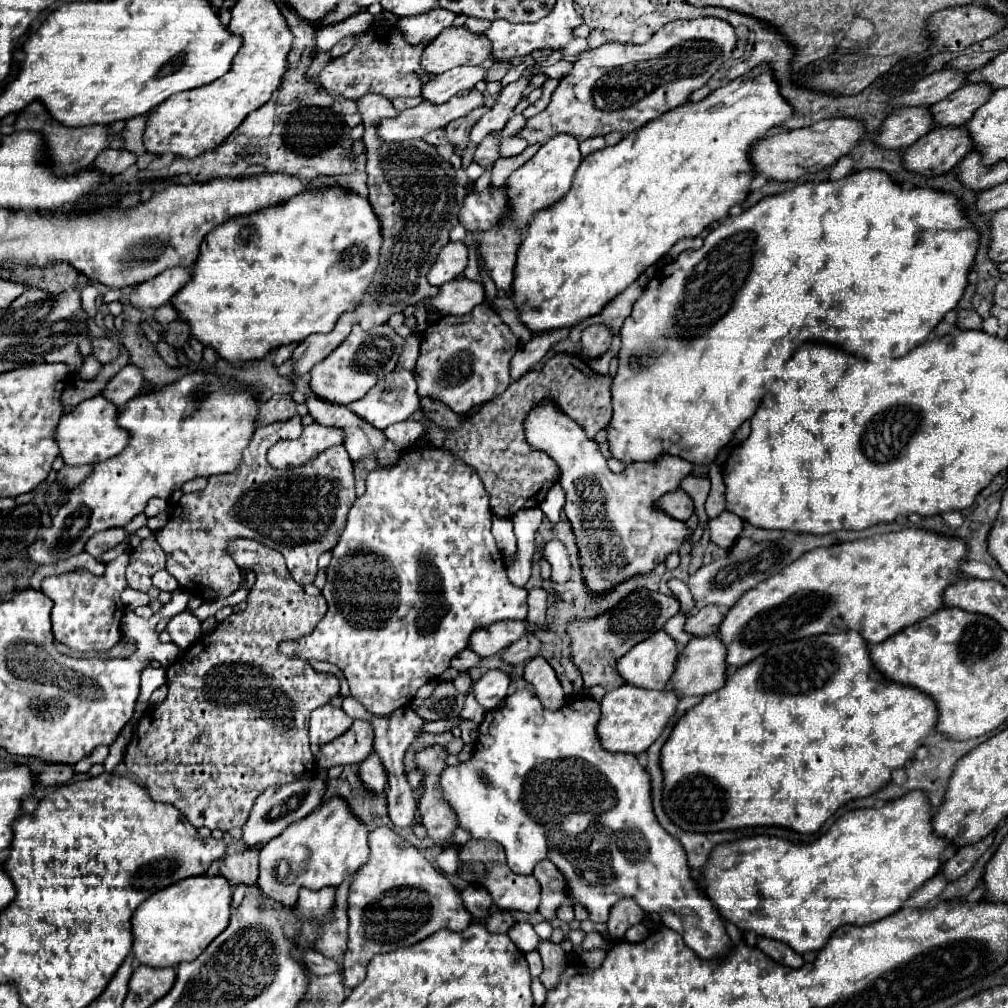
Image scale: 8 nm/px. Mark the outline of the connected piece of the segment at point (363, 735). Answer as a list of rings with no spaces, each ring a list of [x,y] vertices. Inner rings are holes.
[[[355,720],[353,726],[337,740],[321,746],[321,754],[317,756],[319,768],[359,764],[373,754],[373,728],[365,720]]]

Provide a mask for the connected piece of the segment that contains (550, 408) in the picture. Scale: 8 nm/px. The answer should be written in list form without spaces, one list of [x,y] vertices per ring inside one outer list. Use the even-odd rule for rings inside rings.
[[[549,398],[531,408],[525,416],[523,430],[527,444],[551,456],[561,470],[559,484],[567,496],[565,514],[573,524],[581,552],[583,576],[593,594],[609,590],[617,582],[623,582],[639,572],[649,572],[663,562],[667,554],[679,552],[691,530],[687,522],[671,518],[665,510],[657,510],[655,504],[657,498],[667,492],[679,490],[681,480],[691,472],[691,464],[687,460],[661,454],[655,462],[633,462],[625,472],[611,472],[599,450],[599,442],[587,438],[585,430],[581,430],[581,426]],[[583,492],[589,506],[585,506]],[[601,540],[607,540],[607,546],[599,544]]]

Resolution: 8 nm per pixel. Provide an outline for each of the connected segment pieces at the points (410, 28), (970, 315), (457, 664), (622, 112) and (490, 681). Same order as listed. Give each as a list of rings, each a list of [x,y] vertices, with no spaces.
[[[437,8],[419,16],[401,18],[397,24],[399,30],[405,34],[405,38],[409,38],[409,42],[431,42],[437,36],[437,32],[451,26],[455,18],[457,18],[455,12]]]
[[[959,310],[959,316],[957,316],[957,326],[961,330],[967,330],[967,328],[981,328],[983,320],[981,316],[975,312],[975,310]]]
[[[463,650],[461,654],[457,654],[457,658],[453,658],[453,662],[451,662],[451,668],[455,668],[457,672],[461,672],[461,674],[465,674],[465,672],[469,672],[473,666],[477,666],[477,664],[481,664],[481,656],[479,654],[475,654],[473,650]]]
[[[695,18],[695,20],[675,20],[665,24],[653,38],[645,44],[621,44],[621,42],[605,42],[599,48],[585,50],[579,60],[573,64],[573,70],[559,82],[557,90],[551,96],[549,106],[527,120],[527,126],[519,132],[529,144],[543,144],[553,134],[569,132],[579,142],[591,136],[605,136],[607,132],[619,130],[629,134],[643,124],[659,118],[661,114],[685,104],[689,96],[705,86],[709,78],[731,60],[733,48],[737,46],[735,28],[721,18]]]
[[[489,670],[487,674],[483,674],[475,684],[475,696],[477,702],[487,708],[493,710],[495,706],[499,706],[499,702],[503,702],[507,698],[507,688],[511,684],[511,676],[503,670]]]

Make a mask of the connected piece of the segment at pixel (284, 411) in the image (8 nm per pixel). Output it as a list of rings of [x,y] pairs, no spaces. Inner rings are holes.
[[[273,394],[265,404],[261,404],[261,412],[257,416],[259,426],[275,422],[275,420],[287,420],[297,414],[297,402],[291,398],[291,394]]]

